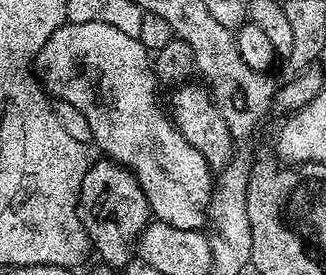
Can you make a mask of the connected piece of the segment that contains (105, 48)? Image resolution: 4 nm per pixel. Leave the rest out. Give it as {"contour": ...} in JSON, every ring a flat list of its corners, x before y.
{"contour":[[64,22,45,40,37,59,37,70,41,75,43,89,52,99,73,104,85,112,89,128,93,128,94,145,103,149,102,153,112,162,127,167,141,184,152,215,158,220,181,229,201,230,207,224,207,208,210,204,213,171,211,165,181,136,181,132,171,121,168,111,159,103,159,94,155,91,157,79,152,55,138,38,125,36,118,28,109,28,109,24,73,24]]}

